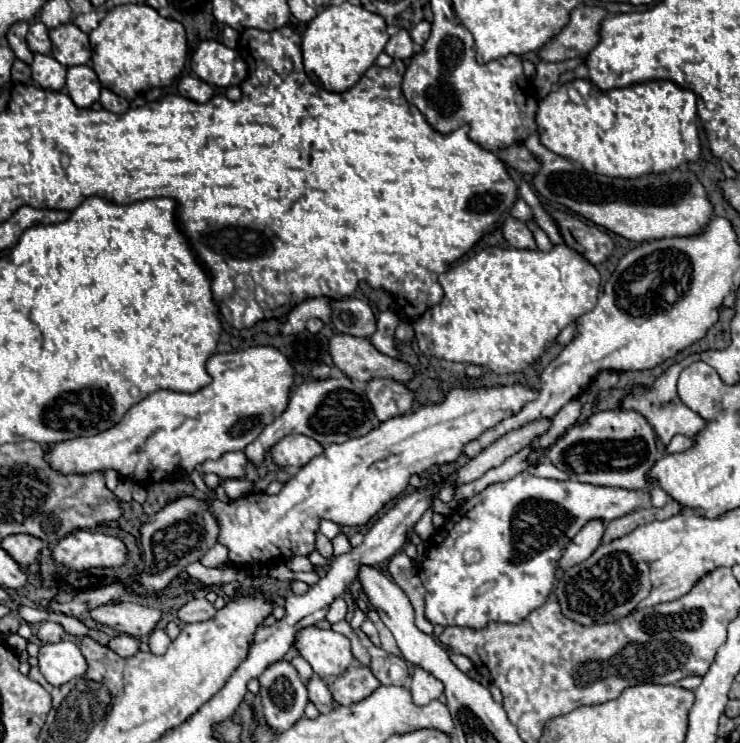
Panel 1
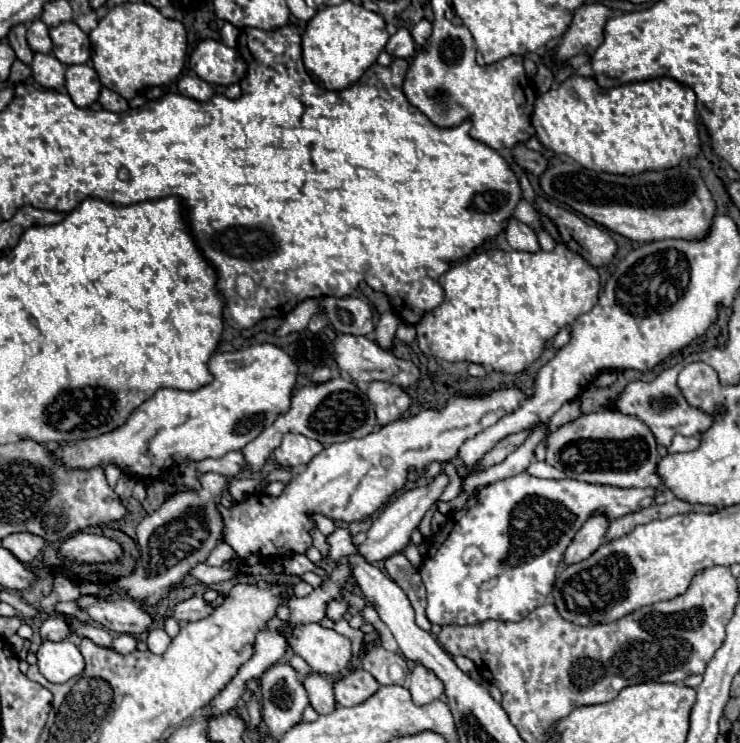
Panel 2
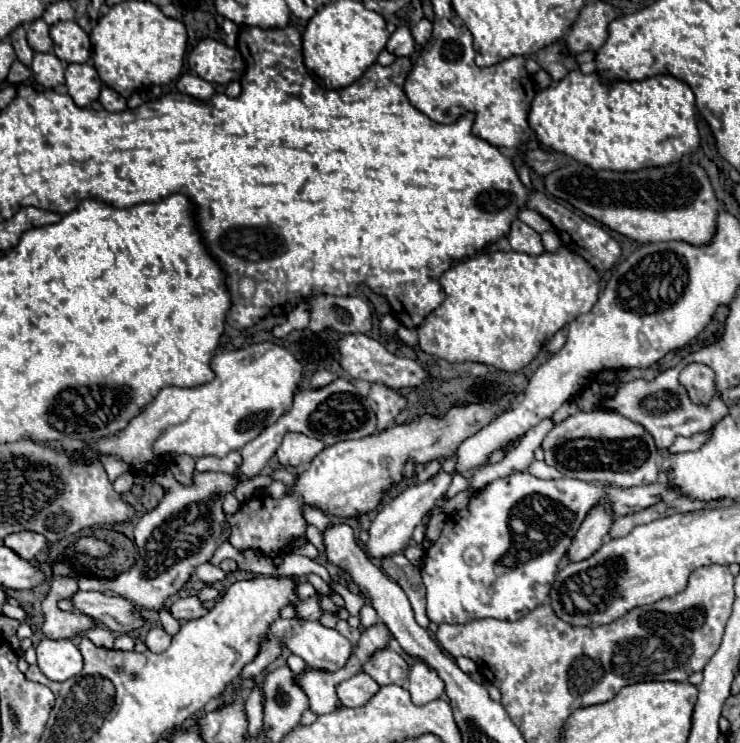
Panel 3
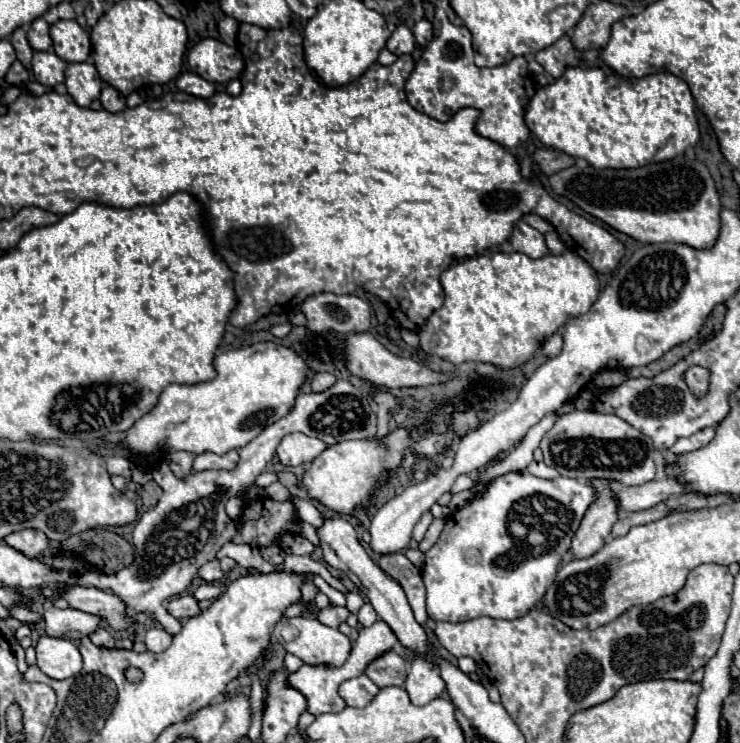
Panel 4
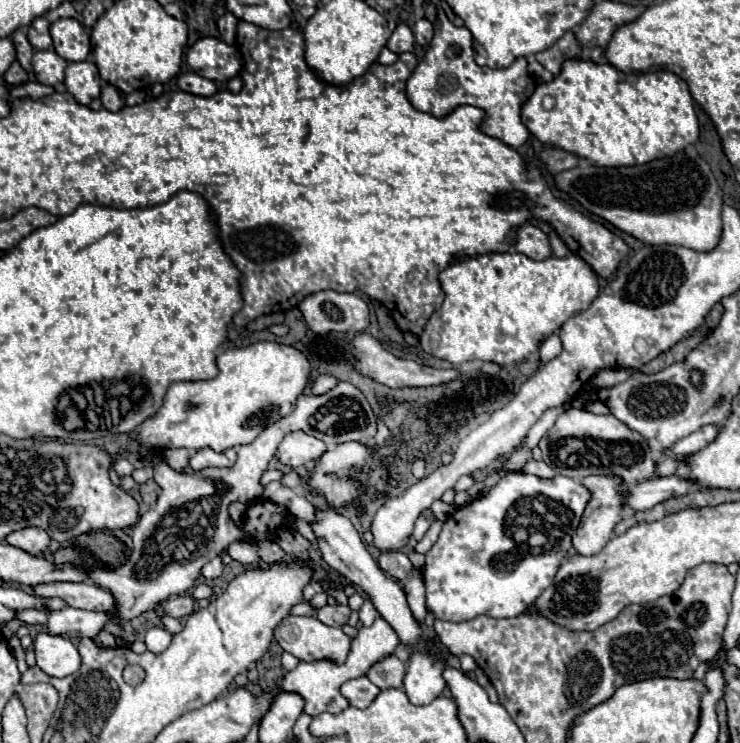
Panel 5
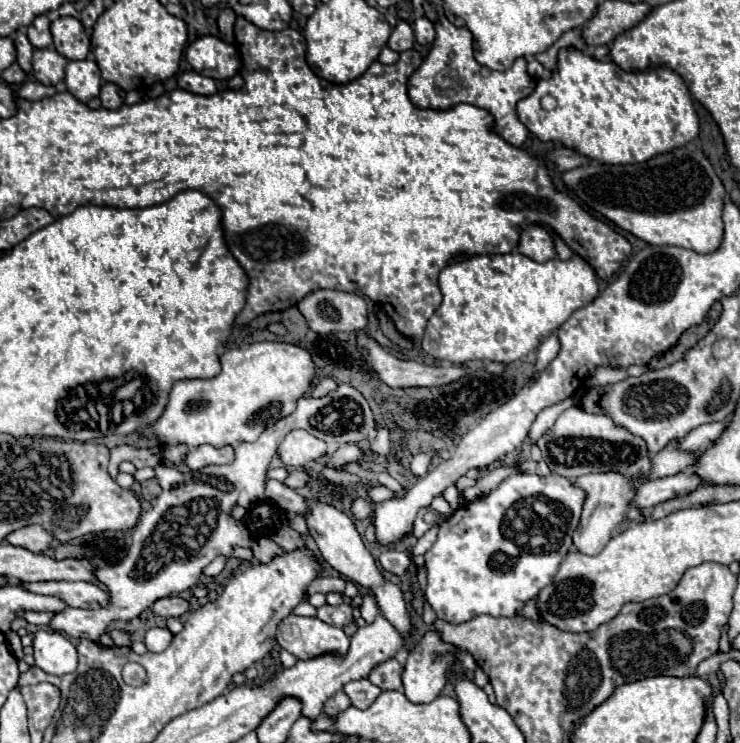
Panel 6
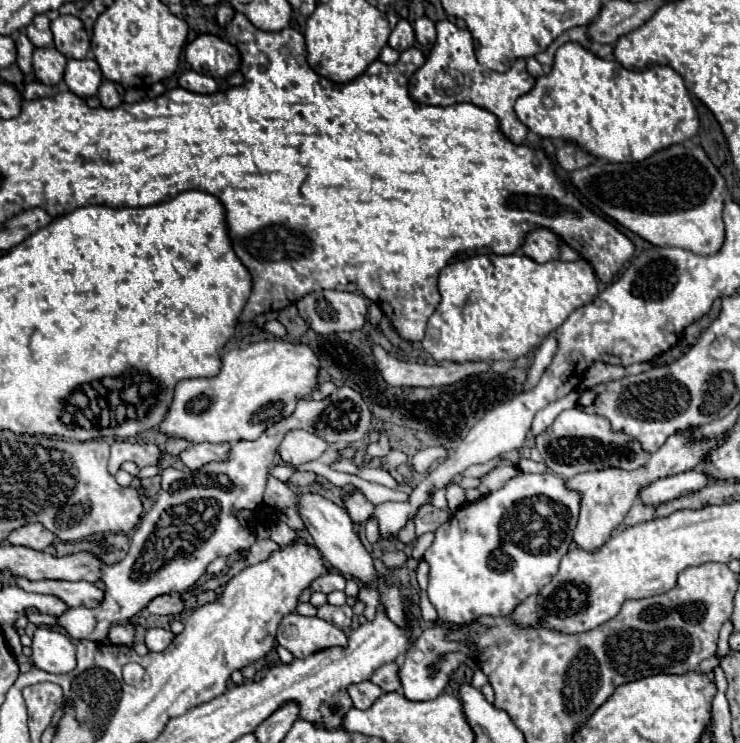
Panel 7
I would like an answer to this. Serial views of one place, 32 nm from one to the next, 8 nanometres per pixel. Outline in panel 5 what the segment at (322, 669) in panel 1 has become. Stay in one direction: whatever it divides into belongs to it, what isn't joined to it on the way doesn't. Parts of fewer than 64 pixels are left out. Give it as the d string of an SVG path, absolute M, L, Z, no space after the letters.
M286 616L274 630L276 642L302 662L318 662L332 660L334 664L342 664L350 652L350 638L340 628L330 628L322 624L316 616Z

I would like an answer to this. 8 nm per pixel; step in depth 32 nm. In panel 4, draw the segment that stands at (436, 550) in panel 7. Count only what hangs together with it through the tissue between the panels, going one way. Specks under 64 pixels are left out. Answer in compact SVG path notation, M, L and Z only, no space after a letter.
M510 472L490 482L484 492L464 506L464 510L456 510L448 516L438 542L426 552L422 578L426 586L428 616L436 622L468 622L480 616L516 620L526 616L544 600L546 590L556 578L558 564L570 548L574 528L596 496L598 492L594 486L564 476L542 480L528 472Z

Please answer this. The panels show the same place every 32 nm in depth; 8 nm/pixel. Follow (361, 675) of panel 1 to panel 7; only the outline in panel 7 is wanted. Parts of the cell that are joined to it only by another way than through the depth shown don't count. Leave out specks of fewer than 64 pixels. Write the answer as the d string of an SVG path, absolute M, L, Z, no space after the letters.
M364 680L358 684L350 684L348 694L350 694L350 698L358 710L366 710L374 704L374 700L382 694L382 690L376 684L372 684L370 680Z

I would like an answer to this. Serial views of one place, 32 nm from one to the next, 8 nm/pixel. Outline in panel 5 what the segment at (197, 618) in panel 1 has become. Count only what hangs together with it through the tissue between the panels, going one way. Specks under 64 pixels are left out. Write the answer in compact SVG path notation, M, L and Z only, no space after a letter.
M174 596L174 598L168 598L162 604L162 608L164 608L164 612L168 616L174 616L174 618L184 618L184 616L190 616L190 614L196 612L192 596Z

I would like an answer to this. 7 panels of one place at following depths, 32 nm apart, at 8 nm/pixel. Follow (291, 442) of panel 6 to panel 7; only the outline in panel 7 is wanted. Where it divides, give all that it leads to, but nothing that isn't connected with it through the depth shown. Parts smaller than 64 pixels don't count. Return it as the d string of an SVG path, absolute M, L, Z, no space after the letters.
M290 430L278 448L278 454L288 466L300 466L312 462L320 458L324 452L326 452L326 442L320 440L318 436L312 436L306 430Z

